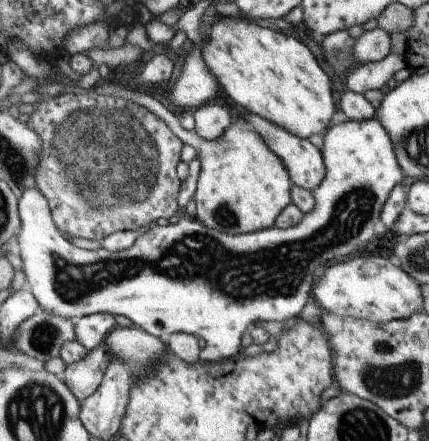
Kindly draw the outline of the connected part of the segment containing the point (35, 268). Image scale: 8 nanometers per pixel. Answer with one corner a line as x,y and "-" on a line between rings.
377,119
357,121
345,120
340,124
334,125
323,137
324,146
322,151
327,167
325,179
319,187
313,190
316,201
314,210
309,214
304,214
300,224
288,228
269,228
250,234
226,234
225,232
206,226
197,217
190,218
182,216
181,220
176,224
156,224
153,228
149,228
146,233
137,238
133,247
120,252
110,252
101,247
95,250
81,249
73,243
69,243
63,235
59,234
60,228
54,223
52,209
45,194
37,187
27,188
20,196
19,208
20,218
22,219
22,227
17,237
20,247
20,256
23,260
23,272
26,276
26,284
28,288
35,294
37,301
41,304
41,309
48,311
55,317
78,319
84,318
89,314
108,313
113,315
124,315
128,317
133,324
142,327
145,331
166,339
173,333
190,333
191,335
204,339
206,346
199,353
199,359
205,363
219,364
226,360
233,360
237,357
241,347
241,337
245,332
249,332
251,325
255,321
285,321
291,317
299,317
308,306
311,291
314,291
315,273
319,271
319,267
329,267
331,264
341,261
343,257
351,255
355,249
361,249
363,243
368,243
369,239
375,235
375,225
377,221
382,219
385,202
392,194
392,191
401,183
407,183
407,179
403,177
404,171
401,169
399,160
397,159
396,147
393,143
391,135
383,123

